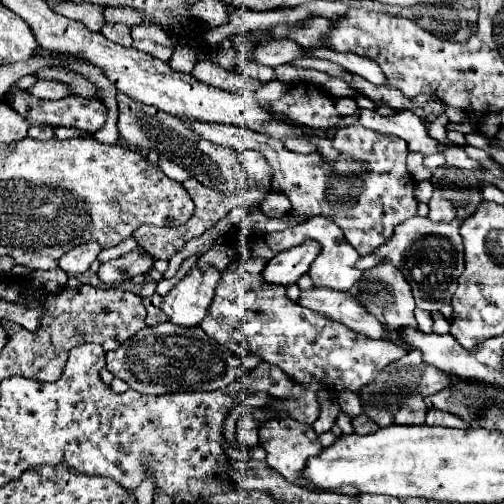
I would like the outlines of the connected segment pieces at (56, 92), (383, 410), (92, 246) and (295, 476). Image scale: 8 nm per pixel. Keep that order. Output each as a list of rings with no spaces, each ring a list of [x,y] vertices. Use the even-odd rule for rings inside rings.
[[[38,80],[30,90],[30,94],[34,94],[36,98],[46,98],[46,100],[60,100],[68,94],[68,86],[64,86],[62,82],[48,82],[48,80]]]
[[[410,350],[402,360],[386,366],[372,384],[368,384],[368,386],[364,386],[364,388],[360,390],[360,402],[362,402],[362,406],[364,406],[364,414],[366,414],[370,420],[374,420],[380,428],[384,428],[384,426],[394,424],[396,410],[400,408],[400,404],[404,404],[404,398],[406,398],[406,396],[420,394],[420,396],[426,398],[426,396],[430,396],[430,394],[440,392],[446,384],[448,384],[448,382],[446,382],[446,372],[442,372],[442,370],[426,364],[426,362],[422,360],[422,356],[420,356],[418,350]]]
[[[82,242],[80,246],[72,248],[68,254],[64,254],[60,258],[60,268],[70,276],[82,274],[90,268],[90,264],[96,260],[100,250],[102,248],[100,248],[98,242]]]
[[[272,418],[264,422],[264,426],[260,426],[260,446],[266,450],[266,464],[276,472],[280,472],[286,480],[296,482],[300,486],[306,486],[304,478],[300,476],[300,470],[304,468],[306,458],[322,450],[318,434],[312,430],[312,426],[304,426],[294,418]]]

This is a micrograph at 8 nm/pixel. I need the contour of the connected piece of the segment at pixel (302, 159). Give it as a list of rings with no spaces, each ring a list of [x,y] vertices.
[[[182,118],[182,122],[186,122],[194,132],[214,144],[228,146],[238,152],[248,148],[260,152],[272,168],[268,194],[284,194],[292,202],[294,216],[332,218],[360,256],[368,256],[376,248],[386,244],[392,238],[394,228],[410,218],[410,214],[416,214],[418,202],[414,198],[414,180],[406,170],[408,142],[398,136],[386,136],[360,124],[338,128],[332,142],[340,152],[340,158],[336,164],[326,164],[322,162],[322,156],[316,156],[316,152],[294,154],[286,150],[280,140],[268,138],[242,126],[210,124],[198,120],[190,122],[186,118]]]

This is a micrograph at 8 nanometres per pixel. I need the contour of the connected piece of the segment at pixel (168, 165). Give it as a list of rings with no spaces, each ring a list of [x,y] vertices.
[[[166,156],[159,157],[159,166],[169,178],[177,182],[183,183],[191,177],[188,171],[174,164],[174,162],[170,162]]]

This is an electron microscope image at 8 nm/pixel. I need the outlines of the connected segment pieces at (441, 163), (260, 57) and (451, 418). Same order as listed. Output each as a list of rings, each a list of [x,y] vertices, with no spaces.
[[[432,154],[432,156],[426,156],[424,158],[424,168],[428,168],[430,172],[434,172],[438,168],[444,168],[444,166],[446,166],[444,154]]]
[[[268,40],[266,44],[256,46],[256,62],[266,64],[266,66],[278,66],[278,64],[288,64],[296,58],[306,56],[306,50],[300,48],[298,42],[294,40]]]
[[[428,410],[426,412],[426,424],[428,426],[446,426],[446,428],[470,428],[462,418],[456,418],[454,414],[448,414],[444,410]]]

